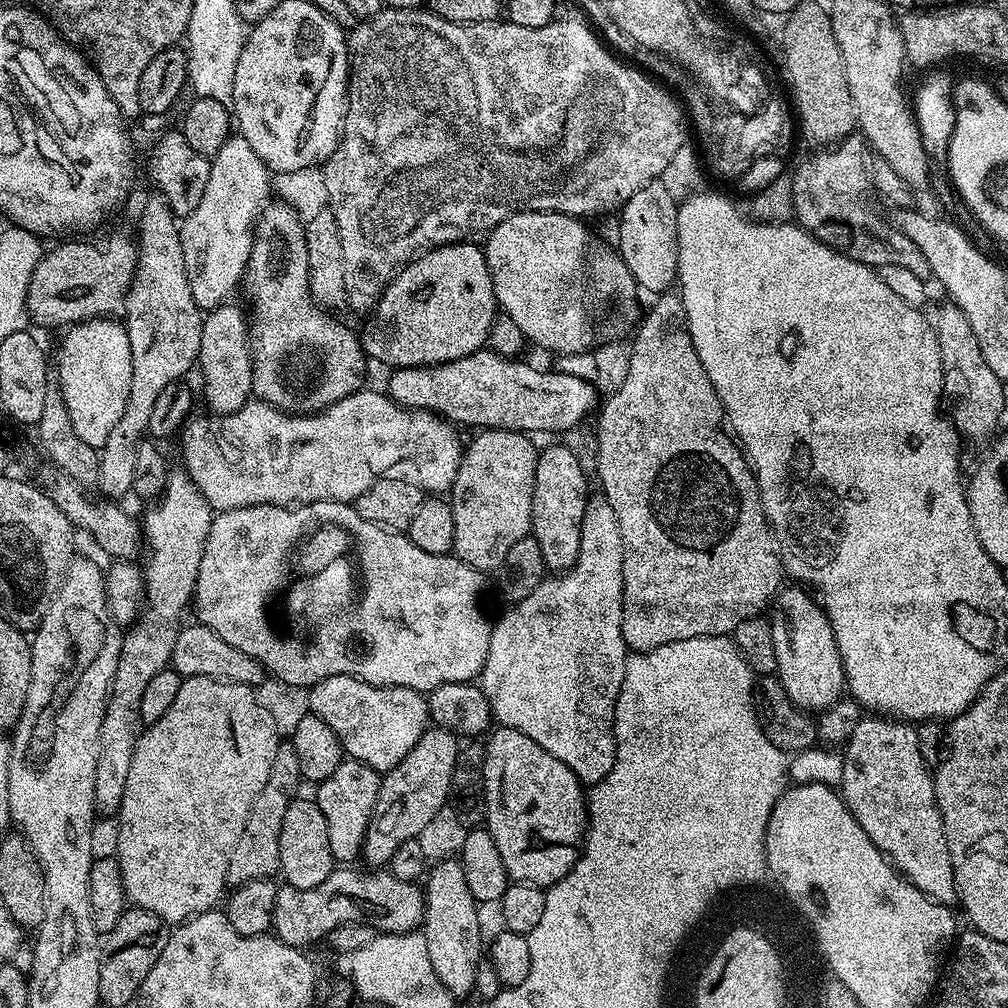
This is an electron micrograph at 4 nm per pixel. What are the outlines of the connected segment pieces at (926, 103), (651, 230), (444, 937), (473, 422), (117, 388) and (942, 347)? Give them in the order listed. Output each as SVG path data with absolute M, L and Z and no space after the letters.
M939 67L927 71L923 76L922 84L919 86L916 96L912 98L913 112L919 123L919 132L922 134L923 148L926 150L928 162L928 188L936 196L945 215L958 218L960 210L963 210L964 201L952 187L948 168L949 140L953 134L954 122L956 121L956 109L952 105L952 93L955 87L955 79L946 70L947 67Z
M662 182L642 186L619 209L620 246L618 253L629 267L630 274L641 289L651 294L664 294L676 284L678 250L676 249L677 201L672 199Z
M459 859L435 861L427 869L427 880L422 931L426 938L426 950L430 950L430 966L434 966L434 974L438 974L438 982L451 996L471 997L476 987L476 971L482 962L481 909L470 894L470 886L466 886L466 874L462 874Z
M481 350L470 354L466 358L458 358L454 362L446 362L445 364L429 364L427 368L397 368L391 373L392 377L388 380L388 388L386 387L387 395L390 396L396 403L401 404L404 408L418 408L422 412L434 412L438 416L444 417L445 420L453 425L461 426L460 424L469 424L472 430L487 430L490 428L505 428L511 432L523 432L525 434L537 434L536 432L564 432L567 428L572 428L579 422L583 416L590 412L595 413L598 408L598 400L596 404L596 389L597 385L590 381L583 380L580 377L575 377L574 374L558 373L553 370L547 372L539 372L536 368L531 368L528 364L519 364L519 359L508 359L504 356L499 356L491 350Z
M116 318L81 320L69 327L60 340L60 353L54 356L54 376L62 390L66 410L70 410L70 422L86 446L104 447L110 430L126 410L126 398L130 398L130 338L127 327Z
M944 302L934 315L934 327L938 350L942 354L944 396L947 403L948 400L952 403L950 423L967 443L969 440L972 444L987 445L1001 427L1005 381L1000 380L998 374L990 370L986 358L982 358L982 346L978 346L978 338L974 338L974 326L970 326L966 314L962 314L957 304Z

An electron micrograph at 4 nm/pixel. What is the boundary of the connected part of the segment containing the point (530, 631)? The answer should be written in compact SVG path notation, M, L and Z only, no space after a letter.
M592 494L588 497L586 512L582 514L582 542L578 546L578 554L574 566L566 572L559 573L555 578L545 578L534 590L534 594L526 594L516 604L511 605L508 613L492 624L492 633L490 634L490 650L486 654L484 669L480 671L478 683L483 688L486 698L490 702L493 721L499 727L513 728L526 738L534 738L542 750L554 754L558 762L566 762L570 770L579 778L580 783L585 786L591 786L602 782L606 774L616 761L616 735L614 734L614 710L618 702L618 694L622 686L622 678L626 670L626 662L630 655L630 649L624 644L622 638L622 614L624 613L624 579L622 570L624 569L624 543L622 542L622 530L618 530L618 518L614 518L614 506L608 504L608 499L603 494Z

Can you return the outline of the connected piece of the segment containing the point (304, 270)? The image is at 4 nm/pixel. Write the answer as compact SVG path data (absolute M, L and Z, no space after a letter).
M272 202L260 214L254 225L254 238L264 238L270 230L286 230L290 242L292 264L286 268L264 268L264 246L253 239L248 268L244 271L242 292L252 303L250 308L250 347L252 349L252 396L264 403L293 414L311 414L329 408L334 402L361 391L366 357L357 333L335 320L312 298L308 285L307 242L304 237L305 221L300 213L285 202Z

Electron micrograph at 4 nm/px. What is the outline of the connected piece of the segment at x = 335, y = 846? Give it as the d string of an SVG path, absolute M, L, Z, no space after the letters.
M346 758L315 789L314 799L326 818L326 834L330 838L330 854L333 861L348 866L359 861L364 848L366 826L370 826L370 814L378 798L381 773L357 760Z

